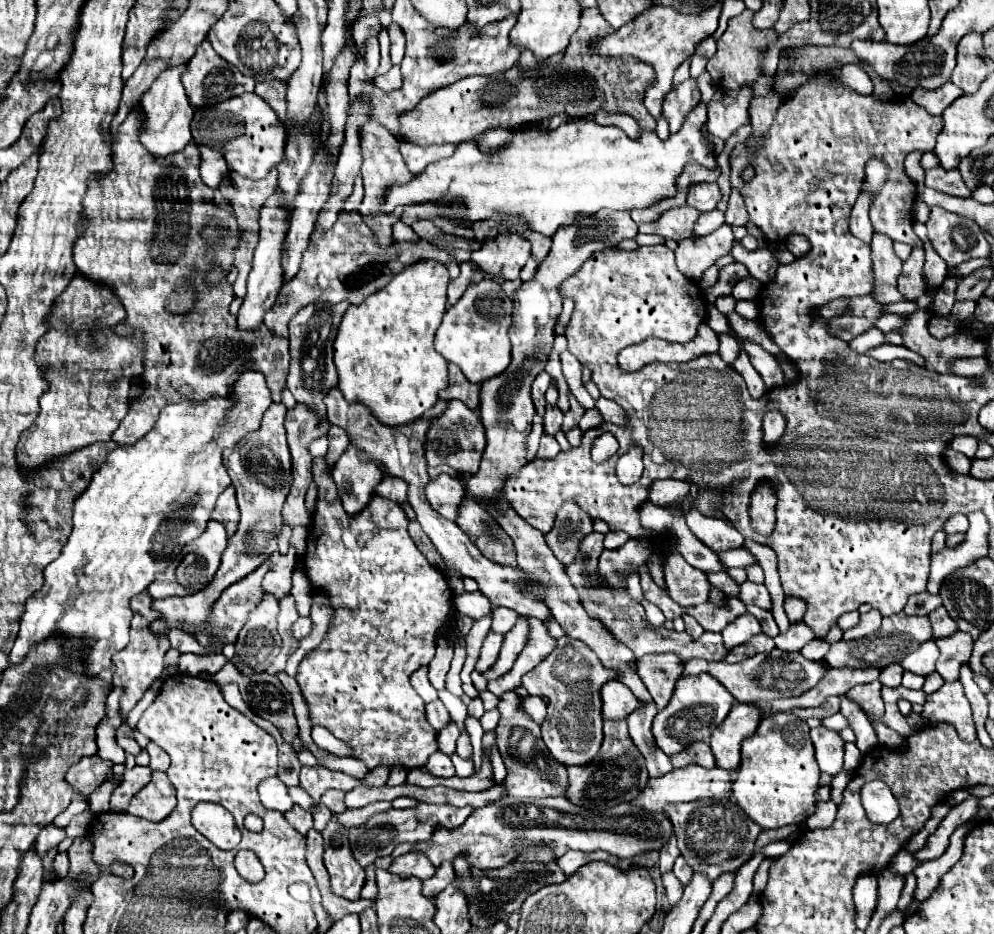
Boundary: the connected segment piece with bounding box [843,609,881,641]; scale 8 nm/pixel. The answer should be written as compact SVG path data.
M871 609L869 613L861 615L861 621L857 623L857 627L853 627L853 629L849 629L849 631L843 633L843 639L849 641L849 639L867 637L867 635L875 633L879 627L881 627L881 613L875 611L875 609Z

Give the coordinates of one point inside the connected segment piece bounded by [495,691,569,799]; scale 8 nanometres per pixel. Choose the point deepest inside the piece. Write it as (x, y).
(533, 774)

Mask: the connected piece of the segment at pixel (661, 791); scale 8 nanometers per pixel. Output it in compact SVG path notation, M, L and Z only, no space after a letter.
M687 765L683 769L673 769L665 777L659 779L649 779L649 785L639 793L639 797L633 801L635 805L651 811L663 811L665 805L669 803L679 803L679 801L697 801L697 799L725 799L731 793L731 771L727 769L705 769L701 765Z

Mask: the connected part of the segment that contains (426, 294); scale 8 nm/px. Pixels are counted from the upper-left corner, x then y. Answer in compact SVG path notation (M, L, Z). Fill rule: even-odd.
M419 261L419 265L409 265L399 271L383 289L367 297L361 305L351 305L341 319L333 343L339 389L349 403L365 405L383 425L397 427L421 419L421 415L437 403L439 391L447 387L447 361L443 361L433 347L435 331L447 309L447 285L449 273L443 265L437 261Z

